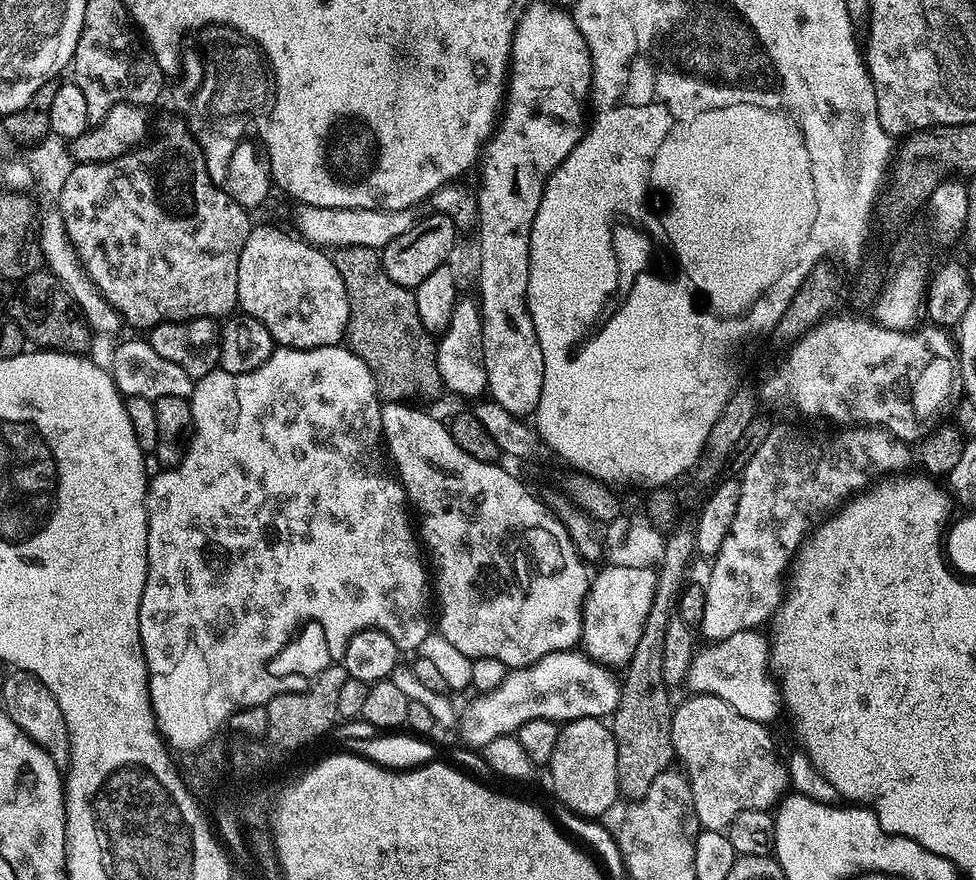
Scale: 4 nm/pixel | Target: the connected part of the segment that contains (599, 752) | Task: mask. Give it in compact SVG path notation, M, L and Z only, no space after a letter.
M578 718L569 720L563 725L558 734L558 742L554 742L554 754L550 754L546 765L548 776L552 779L552 792L561 801L563 807L580 816L589 818L603 817L603 812L612 808L612 803L620 796L618 786L618 750L614 742L611 727L600 718Z

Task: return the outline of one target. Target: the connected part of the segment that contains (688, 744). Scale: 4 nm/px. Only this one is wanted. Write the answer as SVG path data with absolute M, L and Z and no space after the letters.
M689 695L689 700L684 700L675 705L672 714L672 751L678 757L682 765L683 771L688 778L688 784L692 787L692 797L694 798L694 810L696 817L700 823L701 829L710 832L724 832L730 826L730 822L734 822L734 818L738 818L738 814L742 814L742 810L758 810L759 808L771 809L773 806L779 805L782 797L789 791L788 782L788 766L787 763L776 753L776 744L772 741L772 736L767 732L769 730L763 723L755 721L751 718L744 718L738 714L729 702L723 701L722 698L706 695Z

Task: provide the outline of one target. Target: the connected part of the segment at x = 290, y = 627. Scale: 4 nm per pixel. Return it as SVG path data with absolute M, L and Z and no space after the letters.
M276 346L270 358L252 372L230 374L217 370L195 381L190 403L194 430L188 453L177 468L157 471L157 476L153 475L148 482L148 573L141 602L144 616L180 616L180 608L188 608L188 596L224 596L224 604L232 604L228 612L232 612L232 616L256 616L256 624L264 624L264 636L272 640L272 652L280 652L280 656L272 660L272 692L278 694L282 694L280 688L289 688L291 692L306 691L309 681L326 670L329 664L343 661L347 643L367 628L384 631L401 653L417 650L430 632L430 576L424 573L424 564L420 561L422 548L413 521L412 524L408 521L410 505L404 488L386 463L380 417L382 401L376 395L376 383L366 362L362 362L362 358L354 355L347 346Z

